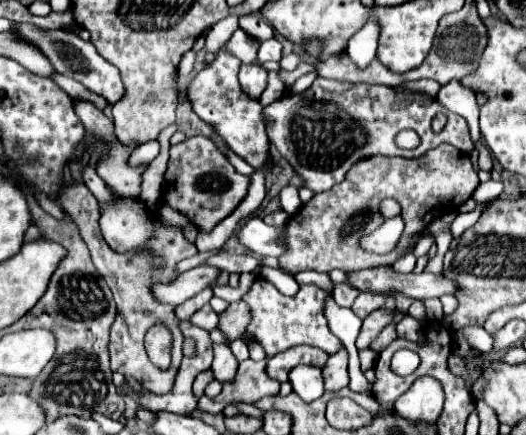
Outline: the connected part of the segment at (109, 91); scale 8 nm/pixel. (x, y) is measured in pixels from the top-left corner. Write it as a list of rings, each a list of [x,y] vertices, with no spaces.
[[[18,23],[16,33],[22,35],[24,39],[28,39],[28,43],[32,43],[32,39],[36,39],[36,43],[40,43],[40,49],[44,51],[44,55],[48,55],[48,59],[52,59],[52,65],[56,67],[56,71],[80,81],[92,93],[104,97],[110,105],[114,105],[116,101],[120,101],[124,97],[126,91],[120,81],[118,69],[112,63],[108,63],[90,41],[84,41],[66,29],[52,29],[50,31],[50,29],[40,29],[40,27],[28,25],[28,23]]]

